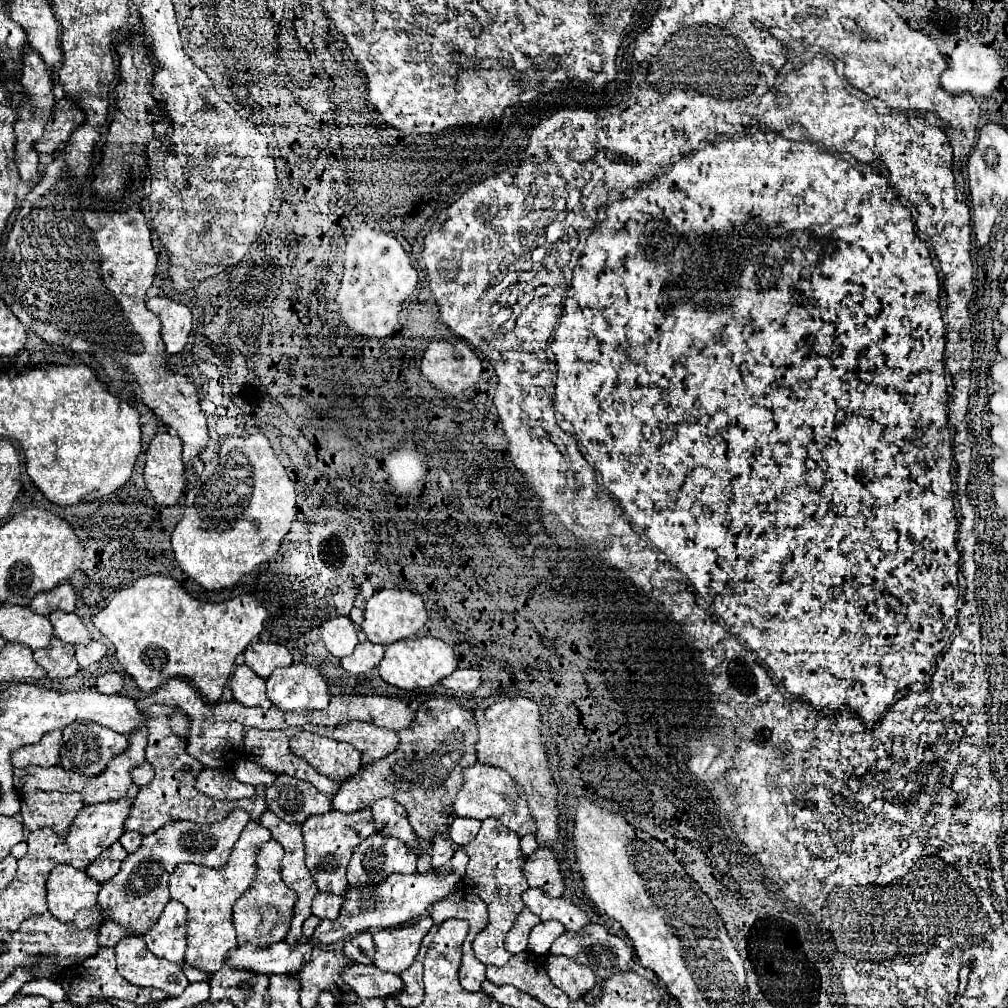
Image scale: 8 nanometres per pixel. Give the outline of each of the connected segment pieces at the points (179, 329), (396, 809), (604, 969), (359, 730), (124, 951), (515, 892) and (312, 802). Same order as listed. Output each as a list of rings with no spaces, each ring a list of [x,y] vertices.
[[[149,298],[147,308],[161,320],[161,336],[167,354],[181,352],[191,330],[191,310],[171,298]]]
[[[381,798],[371,806],[371,812],[373,812],[377,834],[397,838],[409,848],[413,848],[419,842],[417,834],[413,832],[407,820],[407,812],[401,804],[393,802],[391,798]]]
[[[587,924],[585,928],[581,928],[579,932],[565,932],[561,934],[553,946],[551,946],[551,954],[561,954],[561,956],[567,956],[567,958],[573,958],[577,964],[583,964],[583,966],[589,966],[597,980],[607,980],[611,978],[615,972],[631,972],[629,968],[629,962],[633,958],[633,950],[619,938],[619,936],[613,936],[609,934],[603,926],[599,924]]]
[[[365,722],[343,724],[343,726],[335,726],[335,728],[303,726],[303,730],[325,734],[327,738],[333,738],[333,740],[349,742],[353,748],[357,748],[361,752],[361,760],[363,760],[361,768],[365,768],[367,764],[391,754],[399,744],[399,738],[393,730],[377,728],[377,726],[371,726]]]
[[[127,936],[117,944],[117,968],[119,974],[135,984],[145,988],[163,990],[165,996],[179,996],[189,986],[183,970],[175,962],[167,962],[141,946],[141,938]]]
[[[487,818],[481,824],[479,834],[467,844],[467,872],[465,872],[465,886],[473,894],[477,894],[489,908],[489,924],[483,928],[475,940],[473,940],[473,952],[481,964],[493,964],[503,966],[513,954],[505,950],[505,936],[511,930],[513,922],[523,910],[521,894],[529,888],[525,882],[525,876],[521,872],[523,866],[523,854],[519,848],[519,836],[507,830],[503,824],[499,824],[495,818]]]
[[[281,774],[265,790],[267,810],[277,814],[283,822],[303,824],[311,814],[331,812],[331,798],[317,792],[311,782],[297,780],[293,776]]]

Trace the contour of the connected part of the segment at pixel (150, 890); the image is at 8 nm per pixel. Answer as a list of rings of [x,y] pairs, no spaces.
[[[235,810],[215,824],[195,824],[187,820],[177,820],[145,836],[141,848],[135,854],[129,854],[123,860],[117,876],[105,882],[99,890],[97,902],[103,920],[117,922],[133,936],[145,936],[147,930],[151,930],[151,926],[155,924],[155,920],[161,916],[165,904],[171,900],[167,882],[173,868],[181,862],[203,864],[209,868],[223,866],[223,862],[227,862],[227,854],[231,852],[247,822],[249,814],[245,810]]]

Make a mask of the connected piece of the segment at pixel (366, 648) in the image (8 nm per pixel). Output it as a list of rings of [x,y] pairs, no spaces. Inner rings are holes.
[[[361,642],[355,646],[355,652],[347,658],[341,660],[341,666],[349,672],[349,674],[365,674],[371,668],[375,668],[381,658],[383,658],[385,646],[383,644],[373,644],[373,642]]]

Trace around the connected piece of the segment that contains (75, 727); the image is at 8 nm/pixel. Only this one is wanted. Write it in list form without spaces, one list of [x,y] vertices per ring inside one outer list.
[[[79,720],[79,722],[71,722],[69,726],[63,728],[63,742],[61,742],[59,758],[61,758],[61,766],[65,770],[73,770],[83,776],[99,776],[105,772],[105,768],[117,754],[127,750],[127,746],[129,746],[129,740],[125,734],[109,730],[97,722]]]

